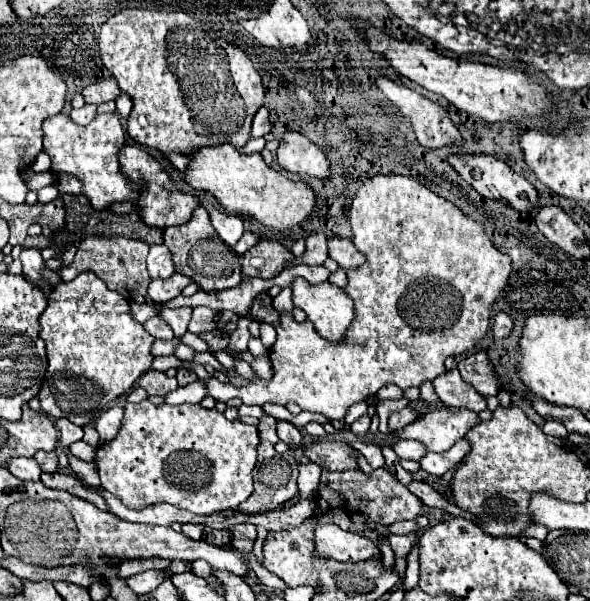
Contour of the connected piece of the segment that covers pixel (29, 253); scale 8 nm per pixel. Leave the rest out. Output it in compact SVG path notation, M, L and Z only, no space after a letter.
M23 246L23 252L21 252L21 262L23 262L23 274L29 282L37 284L43 288L45 294L51 292L51 286L47 282L41 280L41 268L43 268L43 258L41 258L41 250L37 248L27 248Z

